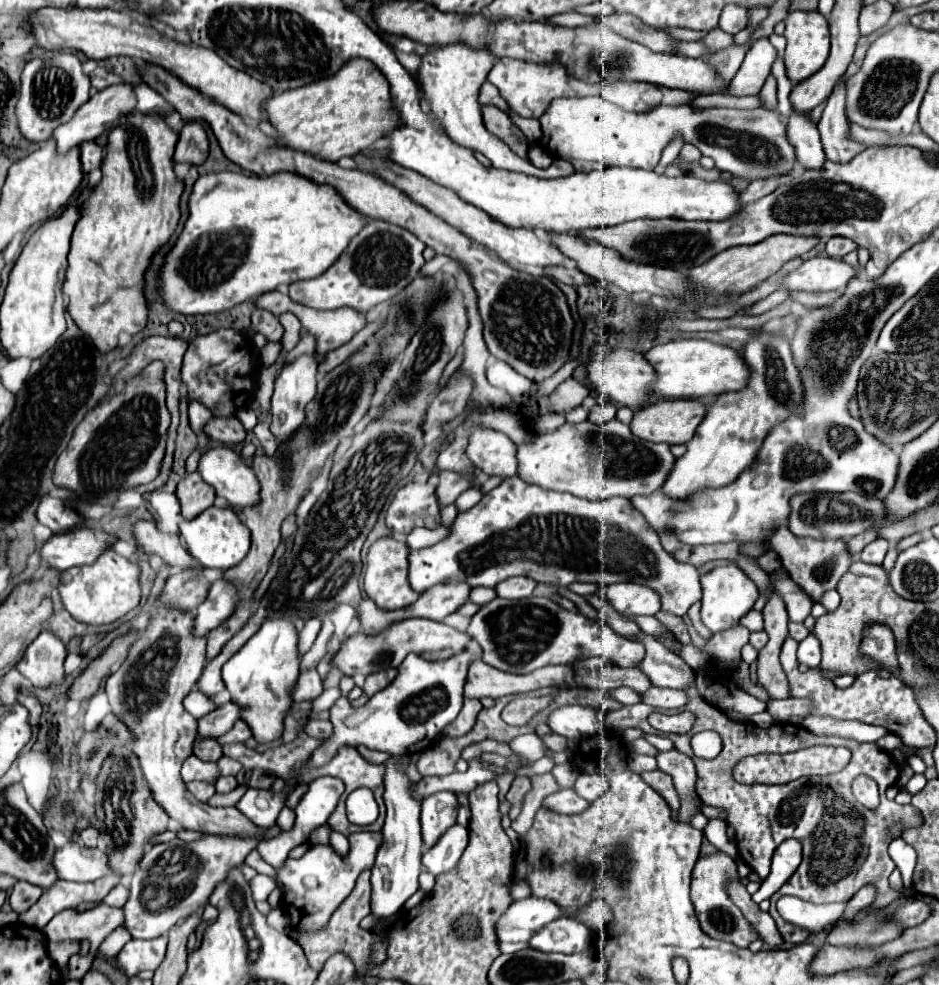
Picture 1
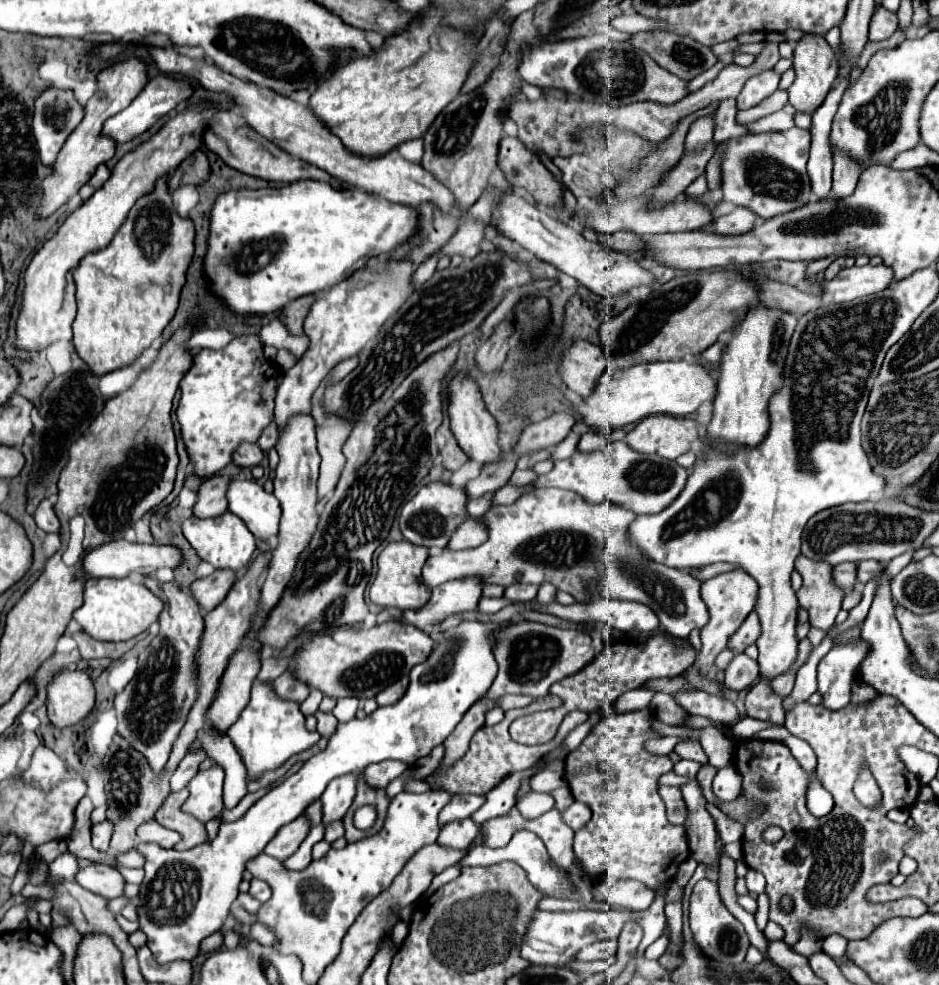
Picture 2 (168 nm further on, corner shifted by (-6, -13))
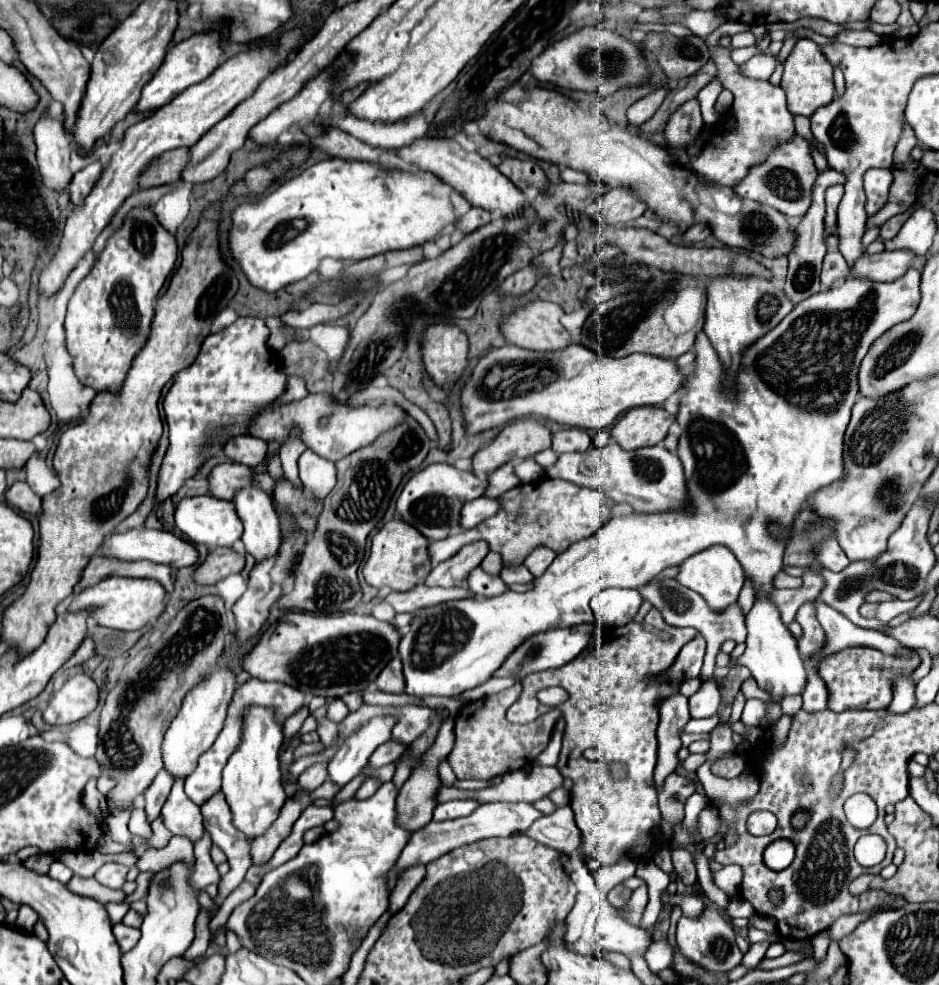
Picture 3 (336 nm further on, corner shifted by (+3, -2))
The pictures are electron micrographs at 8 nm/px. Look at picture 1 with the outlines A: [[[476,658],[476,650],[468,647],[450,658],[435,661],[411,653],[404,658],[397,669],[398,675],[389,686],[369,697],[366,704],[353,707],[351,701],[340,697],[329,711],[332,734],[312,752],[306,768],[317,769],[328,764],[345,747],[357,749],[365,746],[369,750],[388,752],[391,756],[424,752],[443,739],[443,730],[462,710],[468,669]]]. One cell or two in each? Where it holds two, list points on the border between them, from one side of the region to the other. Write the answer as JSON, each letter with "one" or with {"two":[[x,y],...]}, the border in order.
{"A":"one"}

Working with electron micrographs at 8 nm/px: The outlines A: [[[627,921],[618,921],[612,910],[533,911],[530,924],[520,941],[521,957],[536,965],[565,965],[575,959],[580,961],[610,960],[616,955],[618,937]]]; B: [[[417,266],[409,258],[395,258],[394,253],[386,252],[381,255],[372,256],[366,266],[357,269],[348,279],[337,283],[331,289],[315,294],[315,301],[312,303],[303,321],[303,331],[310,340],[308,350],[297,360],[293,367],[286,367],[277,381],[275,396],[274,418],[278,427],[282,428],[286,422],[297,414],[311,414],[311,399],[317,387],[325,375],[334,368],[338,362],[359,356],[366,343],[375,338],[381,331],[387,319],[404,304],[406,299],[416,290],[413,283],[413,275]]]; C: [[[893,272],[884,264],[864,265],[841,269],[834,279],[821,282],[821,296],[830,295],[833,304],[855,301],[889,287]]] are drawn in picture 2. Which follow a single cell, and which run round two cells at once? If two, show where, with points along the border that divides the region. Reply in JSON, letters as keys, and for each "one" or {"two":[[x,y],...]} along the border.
{"A":{"two":[[613,939],[597,940],[585,945],[575,953],[575,956]]},"B":"one","C":"one"}

